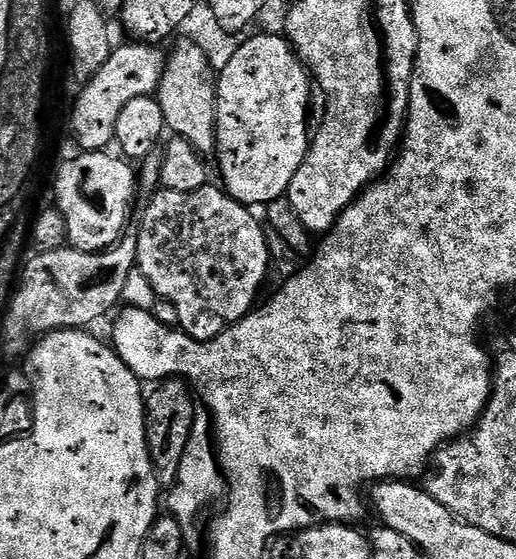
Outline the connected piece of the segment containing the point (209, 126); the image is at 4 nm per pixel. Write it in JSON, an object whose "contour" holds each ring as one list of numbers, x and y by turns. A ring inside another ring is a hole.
{"contour":[[180,42,167,55,162,80,155,99,160,103,164,125,175,137,184,138,199,153,211,155,216,149,216,83,217,71,200,46]]}

